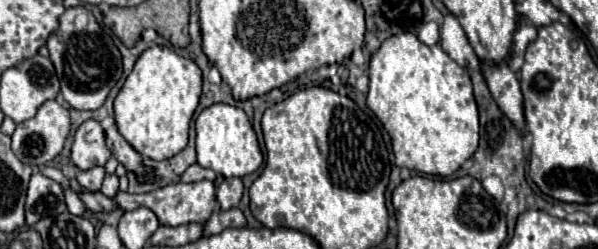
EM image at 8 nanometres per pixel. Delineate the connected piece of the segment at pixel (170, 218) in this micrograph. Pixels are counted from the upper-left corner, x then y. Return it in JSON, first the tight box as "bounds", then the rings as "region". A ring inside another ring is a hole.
{"bounds":[114,180,216,226],"region":[[[208,180],[186,184],[186,182],[176,182],[168,184],[162,188],[156,188],[146,194],[128,194],[128,192],[118,192],[114,196],[116,204],[124,210],[134,210],[140,206],[150,208],[162,226],[180,226],[180,224],[190,224],[190,222],[206,222],[210,214],[216,210],[216,186]]]}

